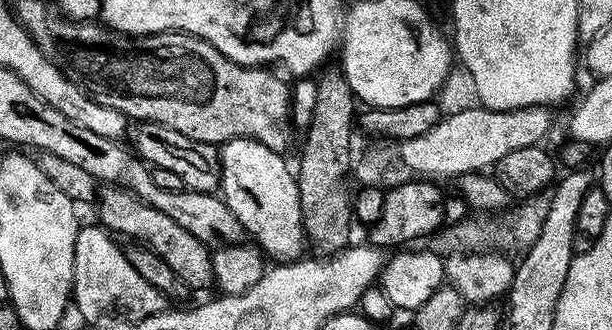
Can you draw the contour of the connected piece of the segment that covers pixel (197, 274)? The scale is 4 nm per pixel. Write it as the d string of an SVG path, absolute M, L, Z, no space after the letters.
M103 186L98 189L98 204L100 220L98 223L108 233L116 237L124 236L127 240L135 240L131 242L161 258L161 262L165 262L165 266L169 266L169 270L173 270L173 274L177 274L177 278L181 278L181 282L185 282L188 289L212 287L214 281L214 270L211 265L212 249L197 238L193 238L189 230L177 226L177 222L173 222L169 214L161 214L161 210L149 206L144 200L137 199L127 189L114 186Z

